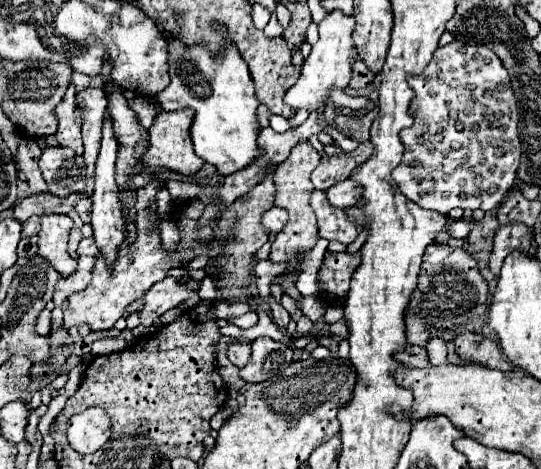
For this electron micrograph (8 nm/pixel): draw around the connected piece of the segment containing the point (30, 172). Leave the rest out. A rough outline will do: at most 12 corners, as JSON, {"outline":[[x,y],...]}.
{"outline":[[18,144],[16,168],[24,172],[32,194],[44,192],[38,170],[38,144]]}

